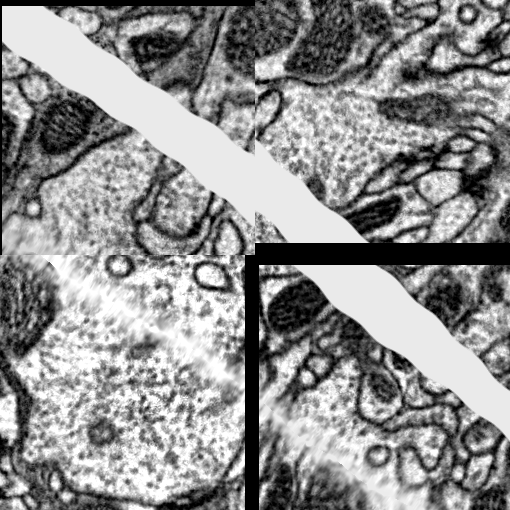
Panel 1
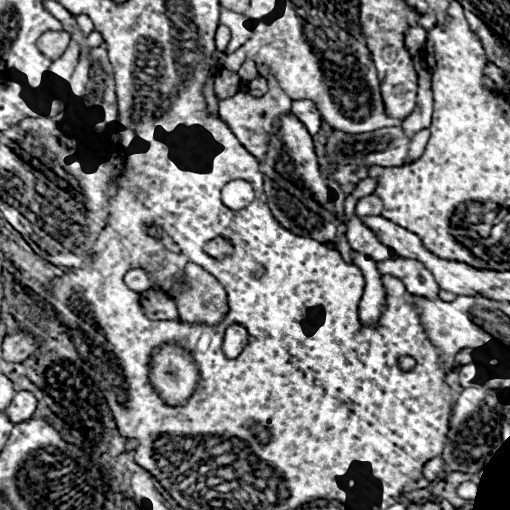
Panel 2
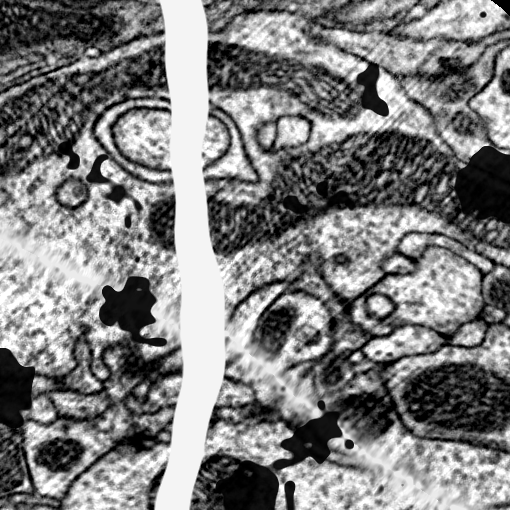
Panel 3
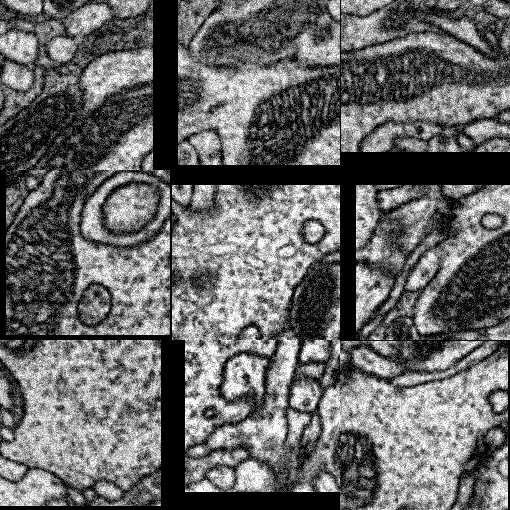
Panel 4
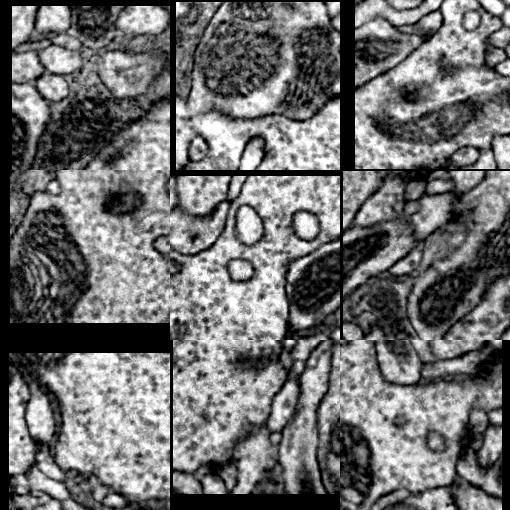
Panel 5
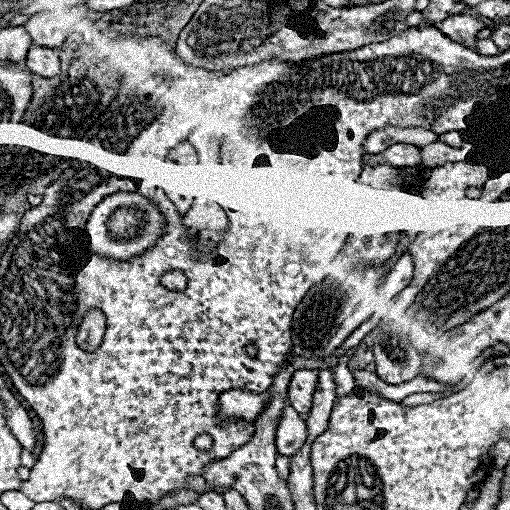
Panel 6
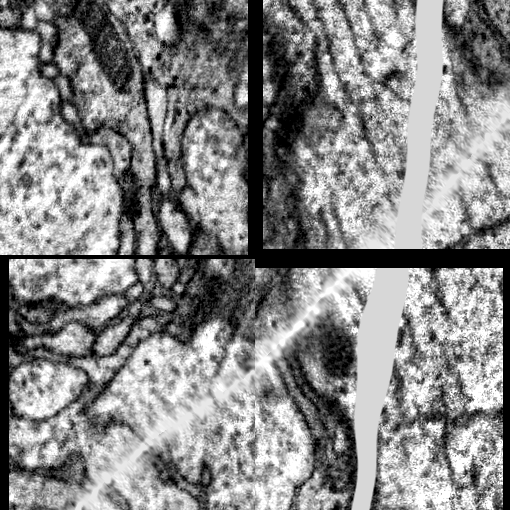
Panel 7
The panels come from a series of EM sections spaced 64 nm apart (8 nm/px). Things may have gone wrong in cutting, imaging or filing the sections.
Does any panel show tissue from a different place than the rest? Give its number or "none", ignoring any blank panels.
7

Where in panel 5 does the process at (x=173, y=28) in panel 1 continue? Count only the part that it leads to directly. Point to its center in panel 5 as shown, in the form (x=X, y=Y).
(x=127, y=76)

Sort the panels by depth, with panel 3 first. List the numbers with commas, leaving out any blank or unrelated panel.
3, 4, 6, 2, 5, 1

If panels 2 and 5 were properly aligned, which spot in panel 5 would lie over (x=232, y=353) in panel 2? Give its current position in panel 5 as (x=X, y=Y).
(x=165, y=247)

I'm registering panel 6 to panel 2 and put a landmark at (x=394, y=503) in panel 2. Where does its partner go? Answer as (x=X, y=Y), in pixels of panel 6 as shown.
(x=65, y=493)

